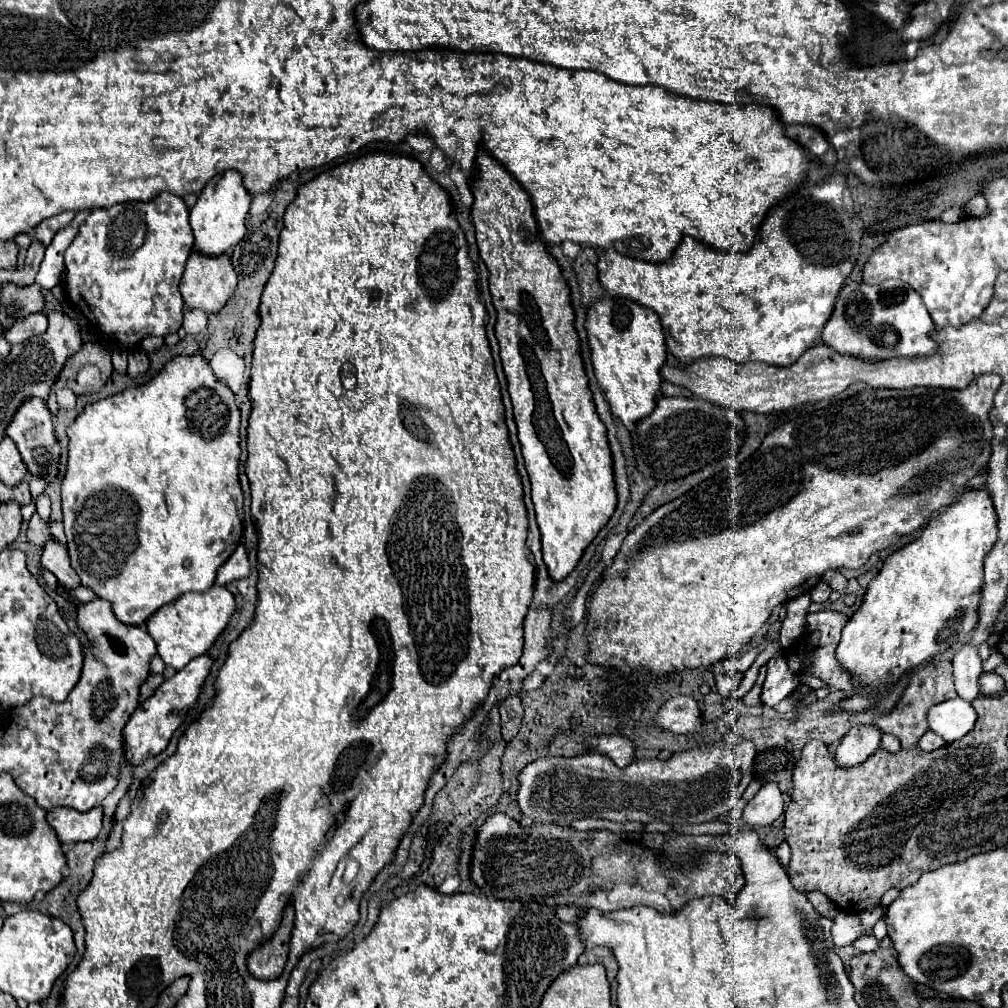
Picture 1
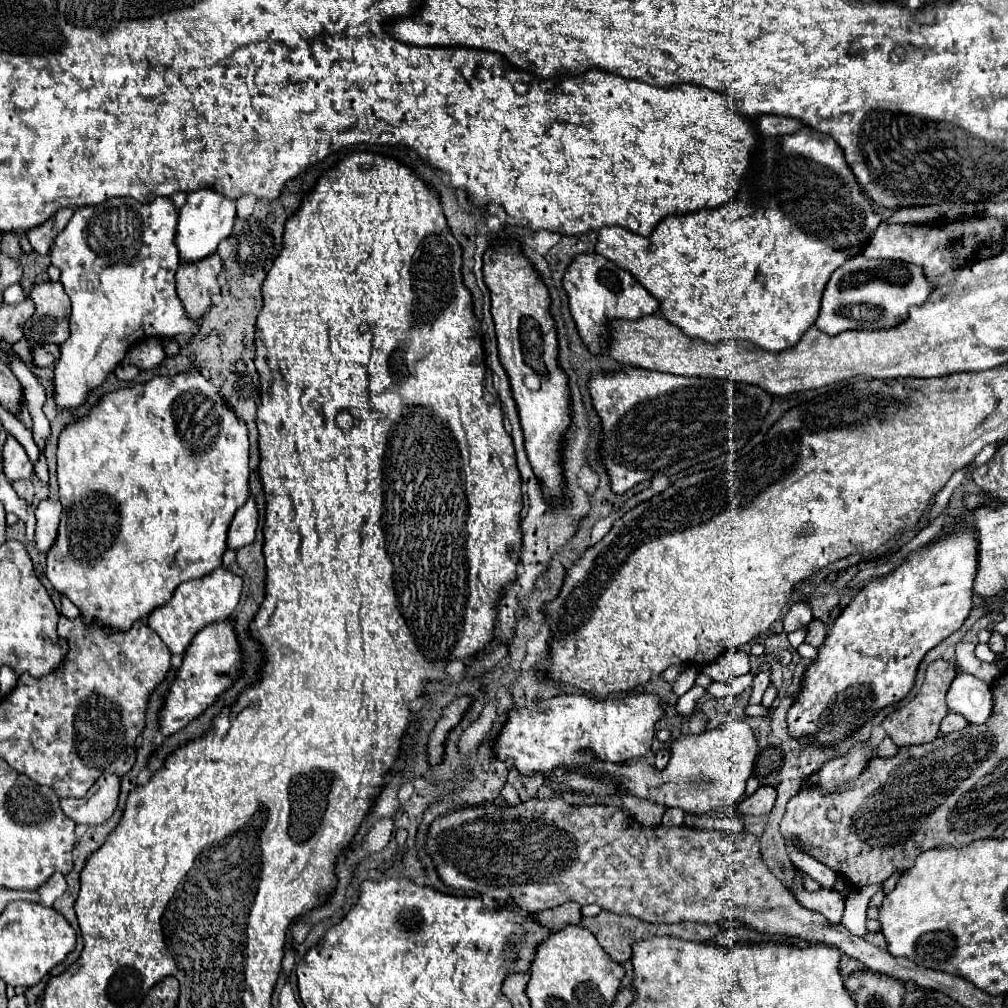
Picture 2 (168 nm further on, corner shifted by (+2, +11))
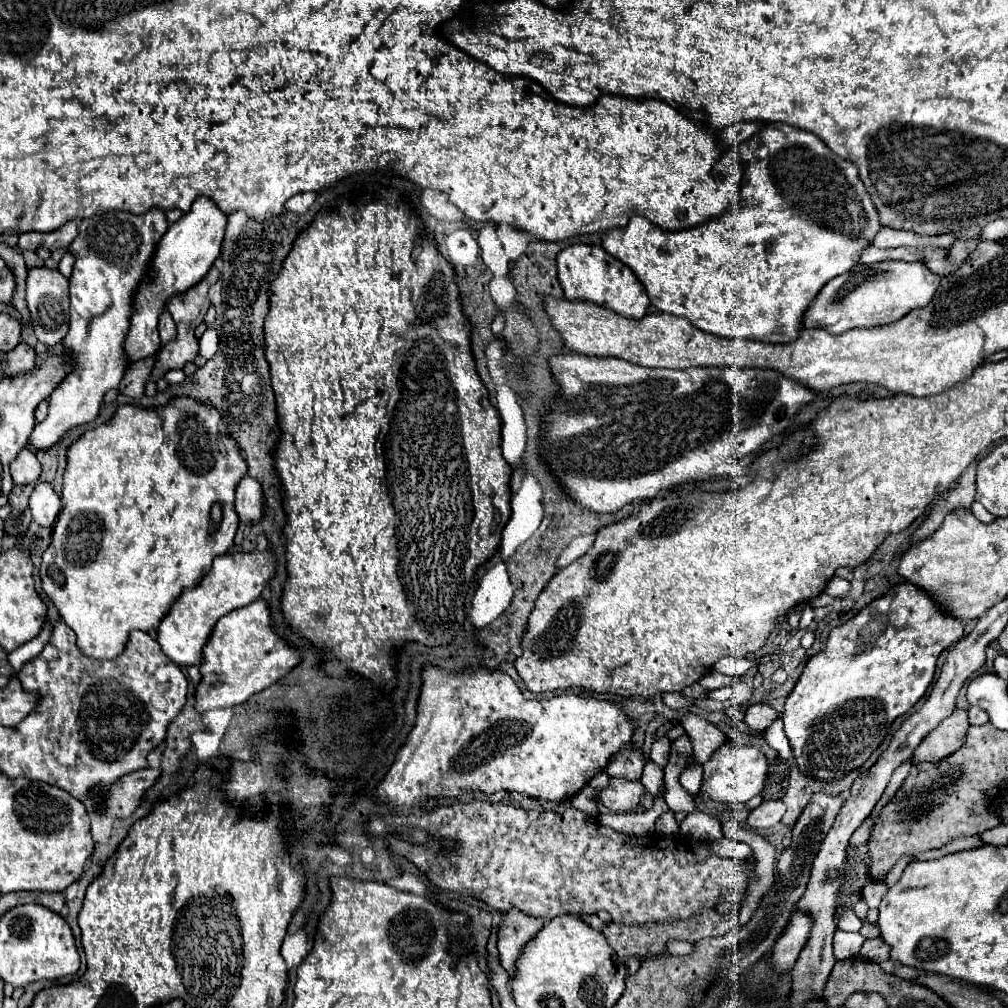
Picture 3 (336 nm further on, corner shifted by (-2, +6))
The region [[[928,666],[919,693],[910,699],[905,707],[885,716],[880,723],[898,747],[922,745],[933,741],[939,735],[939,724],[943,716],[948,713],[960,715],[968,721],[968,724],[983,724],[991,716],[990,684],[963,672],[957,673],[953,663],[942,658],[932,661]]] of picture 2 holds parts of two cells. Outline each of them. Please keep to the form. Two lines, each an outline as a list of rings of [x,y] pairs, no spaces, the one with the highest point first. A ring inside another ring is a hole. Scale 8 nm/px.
[[[942,658],[932,661],[928,666],[925,681],[923,681],[919,693],[910,699],[911,701],[905,707],[898,708],[885,716],[880,723],[880,726],[898,747],[930,743],[938,737],[939,724],[943,720],[943,716],[948,714],[945,697],[958,673],[955,671],[953,663]]]
[[[960,672],[949,686],[945,702],[948,713],[960,715],[968,724],[983,724],[992,712],[990,684]]]

